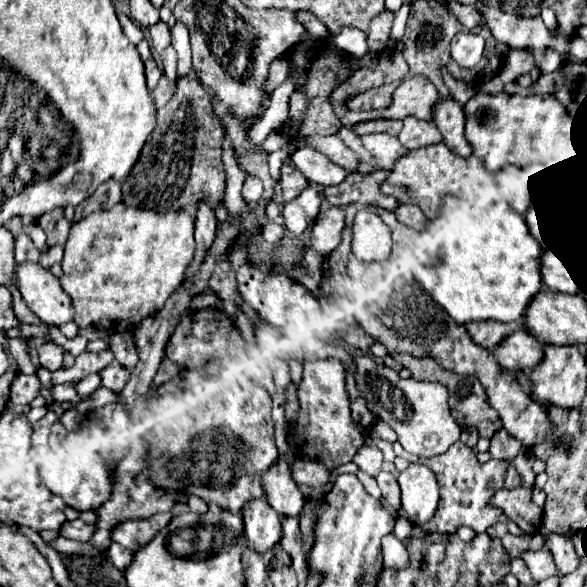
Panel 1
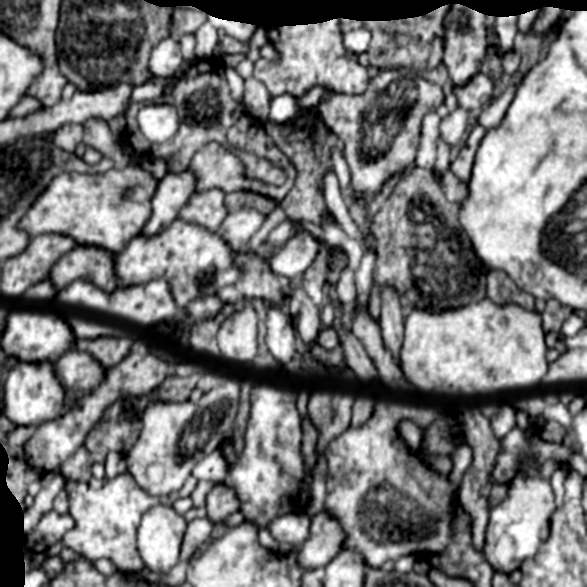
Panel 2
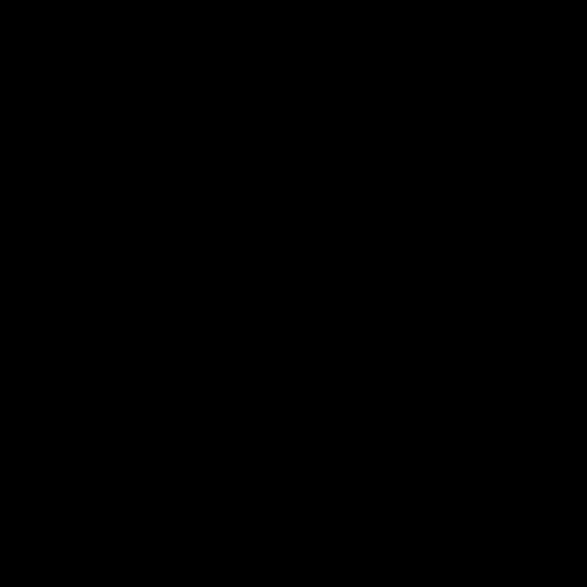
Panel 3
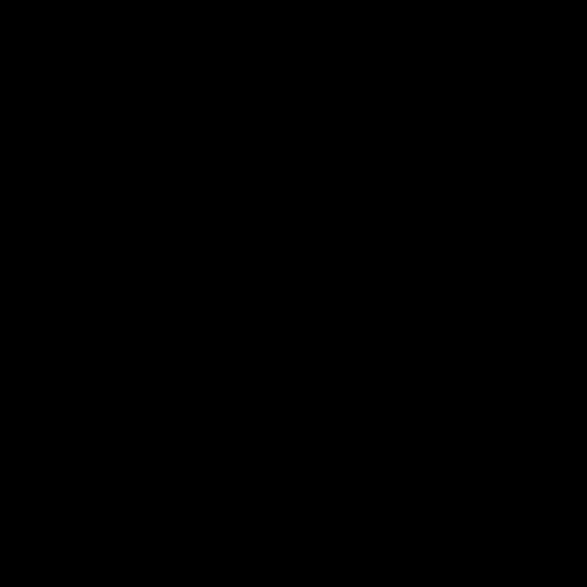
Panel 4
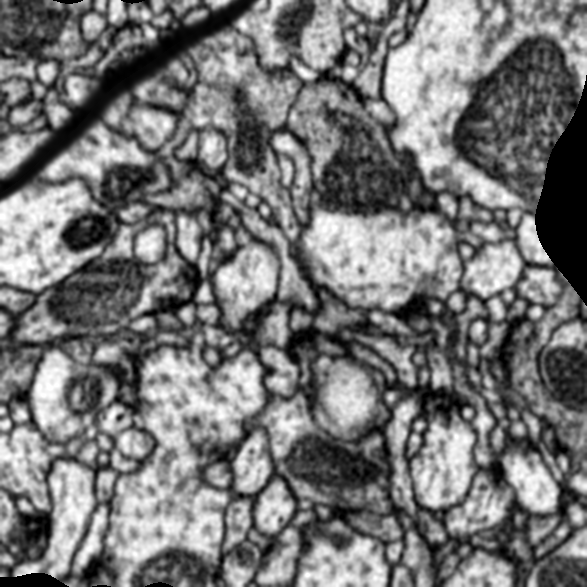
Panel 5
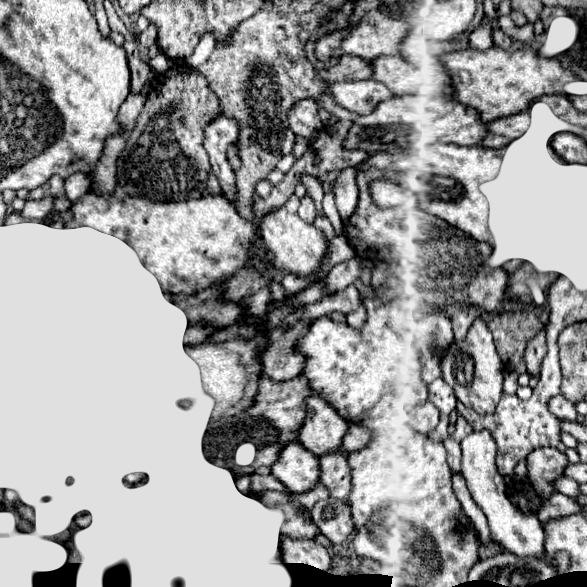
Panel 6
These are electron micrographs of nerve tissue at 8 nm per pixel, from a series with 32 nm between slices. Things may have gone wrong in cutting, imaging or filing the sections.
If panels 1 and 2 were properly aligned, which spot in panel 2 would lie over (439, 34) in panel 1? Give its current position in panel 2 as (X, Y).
(191, 104)

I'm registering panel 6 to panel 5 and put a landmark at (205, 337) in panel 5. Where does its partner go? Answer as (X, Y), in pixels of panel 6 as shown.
(355, 297)

